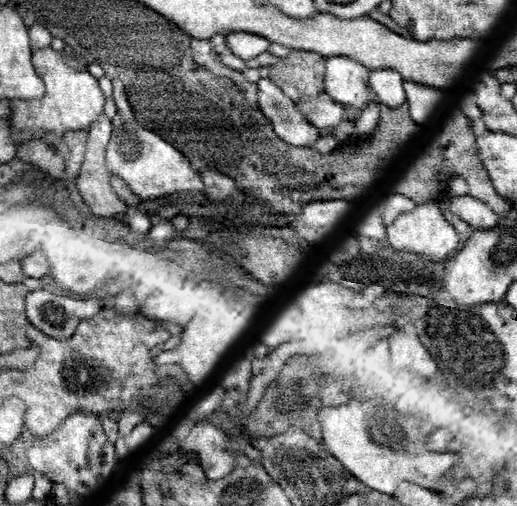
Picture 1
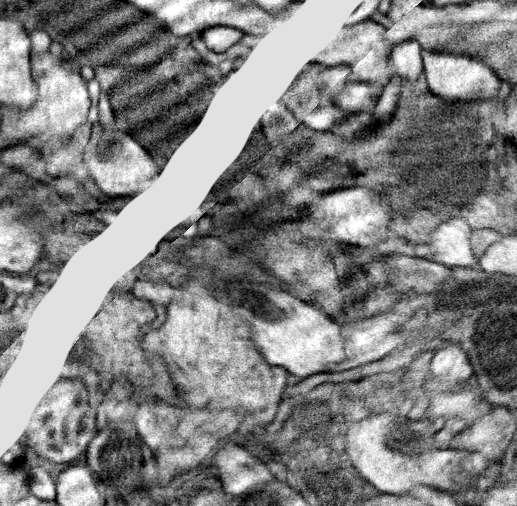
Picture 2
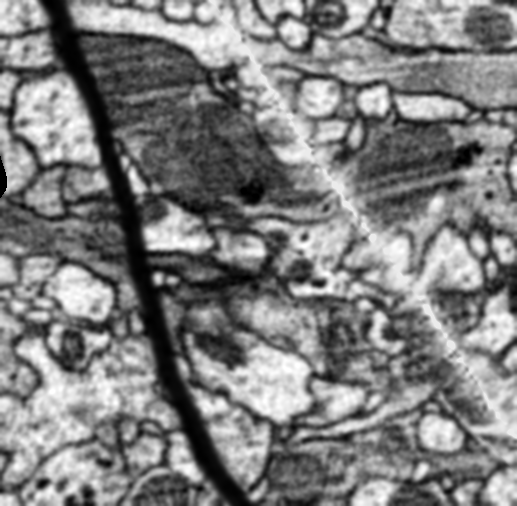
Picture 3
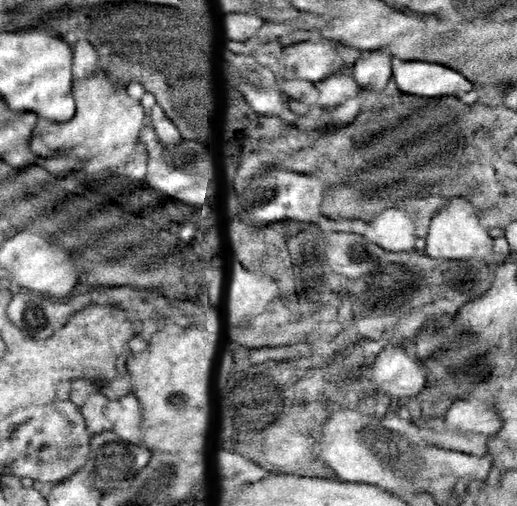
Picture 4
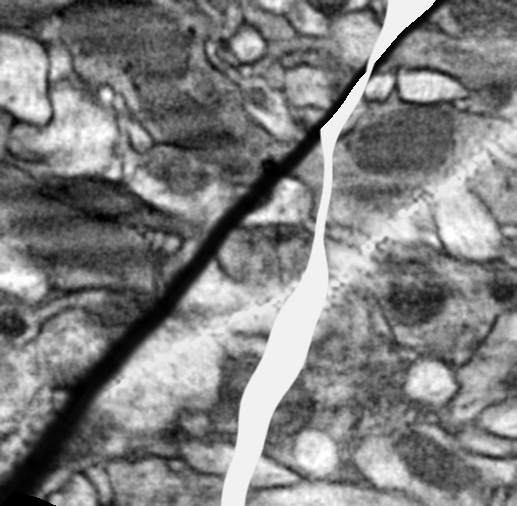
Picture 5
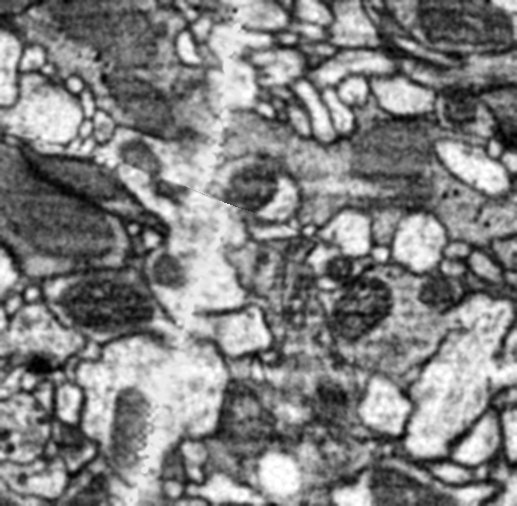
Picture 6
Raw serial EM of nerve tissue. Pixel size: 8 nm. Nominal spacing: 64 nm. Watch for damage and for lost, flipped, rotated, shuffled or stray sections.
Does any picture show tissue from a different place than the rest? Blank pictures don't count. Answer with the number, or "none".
none

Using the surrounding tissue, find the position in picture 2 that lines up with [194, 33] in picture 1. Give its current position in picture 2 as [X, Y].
[174, 30]

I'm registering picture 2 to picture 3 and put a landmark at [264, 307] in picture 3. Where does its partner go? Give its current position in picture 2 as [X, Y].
[286, 257]

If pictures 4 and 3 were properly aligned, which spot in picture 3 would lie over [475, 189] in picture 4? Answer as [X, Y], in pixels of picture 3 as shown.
[465, 202]

